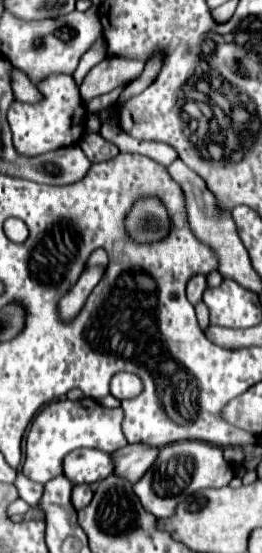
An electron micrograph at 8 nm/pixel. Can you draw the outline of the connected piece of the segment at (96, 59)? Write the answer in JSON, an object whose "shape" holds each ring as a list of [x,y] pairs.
{"shape":[[[99,37],[99,39],[93,43],[93,47],[91,47],[83,57],[81,57],[83,71],[75,71],[75,73],[73,73],[73,77],[75,77],[77,85],[81,85],[83,77],[89,73],[89,69],[91,69],[91,67],[95,67],[97,63],[101,63],[105,57],[107,57],[107,45],[105,45],[105,39],[103,39],[103,37]]]}

